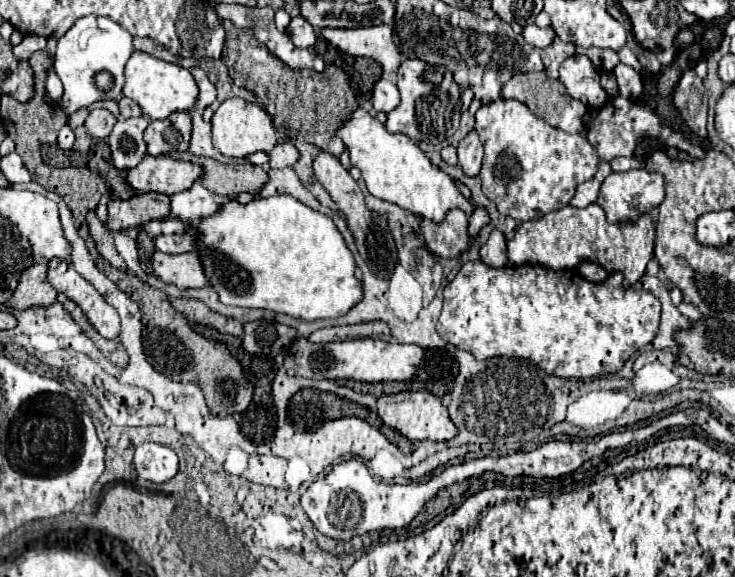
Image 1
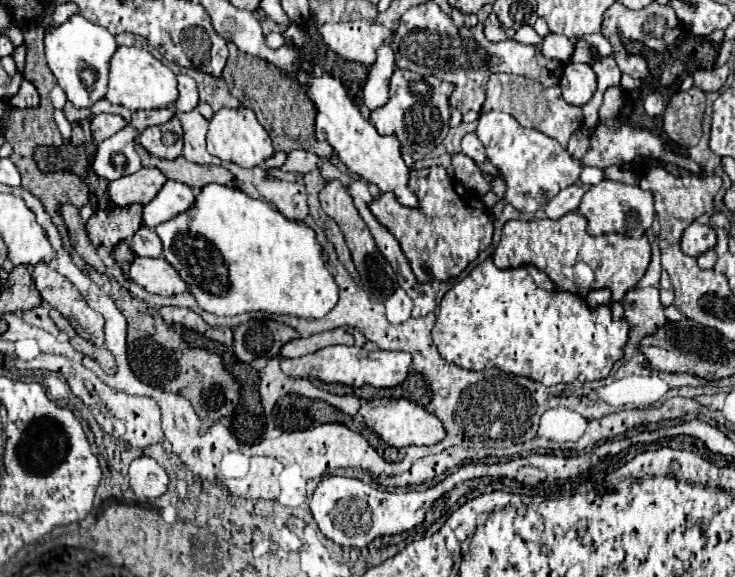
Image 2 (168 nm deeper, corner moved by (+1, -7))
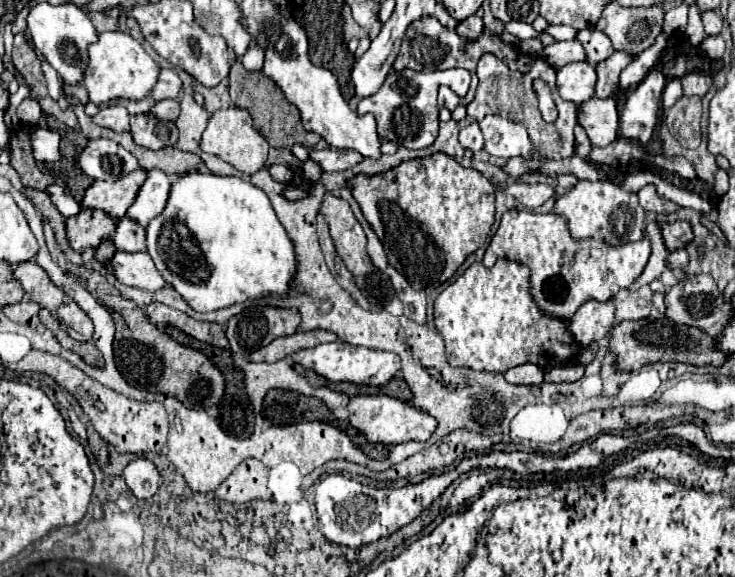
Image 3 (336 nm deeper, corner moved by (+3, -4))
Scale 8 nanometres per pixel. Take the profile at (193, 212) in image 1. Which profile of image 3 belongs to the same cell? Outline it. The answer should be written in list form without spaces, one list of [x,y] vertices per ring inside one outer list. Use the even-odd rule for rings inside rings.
[[[148,171],[148,179],[144,181],[136,201],[130,205],[126,215],[146,227],[154,217],[164,211],[170,197],[170,189],[172,181],[164,171]]]

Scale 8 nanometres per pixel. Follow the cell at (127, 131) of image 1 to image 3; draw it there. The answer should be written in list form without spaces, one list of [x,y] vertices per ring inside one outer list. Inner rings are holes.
[[[112,139],[88,141],[88,147],[78,157],[78,165],[88,177],[102,181],[116,181],[140,167],[136,157]]]

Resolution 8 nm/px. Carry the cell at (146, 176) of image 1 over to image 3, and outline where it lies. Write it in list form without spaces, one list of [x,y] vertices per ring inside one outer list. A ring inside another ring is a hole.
[[[136,169],[116,181],[94,181],[84,193],[82,207],[102,209],[114,219],[122,219],[132,201],[136,201],[136,193],[140,191],[140,185],[144,185],[146,177],[148,173],[144,169]]]

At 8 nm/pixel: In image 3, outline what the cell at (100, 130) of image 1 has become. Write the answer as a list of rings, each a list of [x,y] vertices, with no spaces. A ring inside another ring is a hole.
[[[116,103],[116,105],[106,105],[102,107],[94,117],[92,121],[100,127],[108,127],[116,133],[124,133],[124,131],[130,131],[130,115],[128,111]]]

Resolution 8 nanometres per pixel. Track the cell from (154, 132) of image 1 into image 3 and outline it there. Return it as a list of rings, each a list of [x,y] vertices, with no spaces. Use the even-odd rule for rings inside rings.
[[[134,115],[130,117],[132,137],[138,145],[146,149],[164,149],[174,147],[178,141],[178,129],[172,121],[160,121],[150,115]]]

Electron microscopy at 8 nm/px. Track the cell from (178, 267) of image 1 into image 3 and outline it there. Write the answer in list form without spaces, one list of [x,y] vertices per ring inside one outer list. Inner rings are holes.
[[[116,251],[116,255],[112,257],[110,263],[112,263],[116,279],[124,285],[130,285],[136,289],[146,289],[146,291],[156,291],[156,289],[168,287],[168,283],[164,281],[162,273],[156,269],[156,265],[148,253]]]

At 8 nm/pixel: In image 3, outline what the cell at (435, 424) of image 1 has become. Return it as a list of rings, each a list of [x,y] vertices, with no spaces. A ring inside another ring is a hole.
[[[358,395],[350,399],[348,411],[350,411],[350,425],[362,431],[370,443],[396,445],[396,443],[406,443],[406,441],[428,441],[428,437],[436,431],[434,417],[430,417],[422,409],[416,409],[388,395]]]

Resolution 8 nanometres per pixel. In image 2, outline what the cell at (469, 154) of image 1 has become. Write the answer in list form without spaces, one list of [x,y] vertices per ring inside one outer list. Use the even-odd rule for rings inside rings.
[[[470,132],[470,134],[466,134],[466,136],[462,138],[462,152],[464,152],[466,156],[470,156],[476,164],[482,164],[482,162],[486,160],[486,150],[484,150],[482,142],[478,140],[476,132]]]

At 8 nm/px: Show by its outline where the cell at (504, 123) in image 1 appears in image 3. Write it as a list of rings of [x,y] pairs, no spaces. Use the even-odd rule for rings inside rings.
[[[486,115],[480,123],[484,135],[484,149],[494,157],[524,157],[526,161],[544,161],[540,151],[532,145],[524,125],[508,121],[500,115]]]

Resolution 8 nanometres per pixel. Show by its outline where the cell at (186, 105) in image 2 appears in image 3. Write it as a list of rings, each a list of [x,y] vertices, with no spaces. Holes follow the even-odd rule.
[[[162,69],[160,79],[158,79],[158,83],[156,83],[156,87],[152,89],[150,95],[156,101],[160,101],[160,99],[176,99],[180,95],[180,91],[182,91],[180,77],[172,69]]]

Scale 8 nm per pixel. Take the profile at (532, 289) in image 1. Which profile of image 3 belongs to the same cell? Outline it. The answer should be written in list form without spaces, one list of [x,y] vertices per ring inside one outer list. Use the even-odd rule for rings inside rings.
[[[508,259],[496,261],[492,269],[472,263],[462,277],[436,297],[434,323],[444,339],[446,357],[452,367],[506,373],[512,367],[534,363],[548,371],[564,363],[588,365],[598,353],[596,341],[582,347],[568,331],[564,319],[544,313],[532,301],[530,269]]]

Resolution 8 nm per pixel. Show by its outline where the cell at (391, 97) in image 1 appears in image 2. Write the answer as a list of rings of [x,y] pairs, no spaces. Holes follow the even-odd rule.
[[[392,36],[376,50],[376,62],[368,70],[366,84],[362,88],[364,92],[364,104],[374,110],[386,104],[388,100],[388,84],[390,76],[396,70],[394,64],[394,52],[392,52]]]

